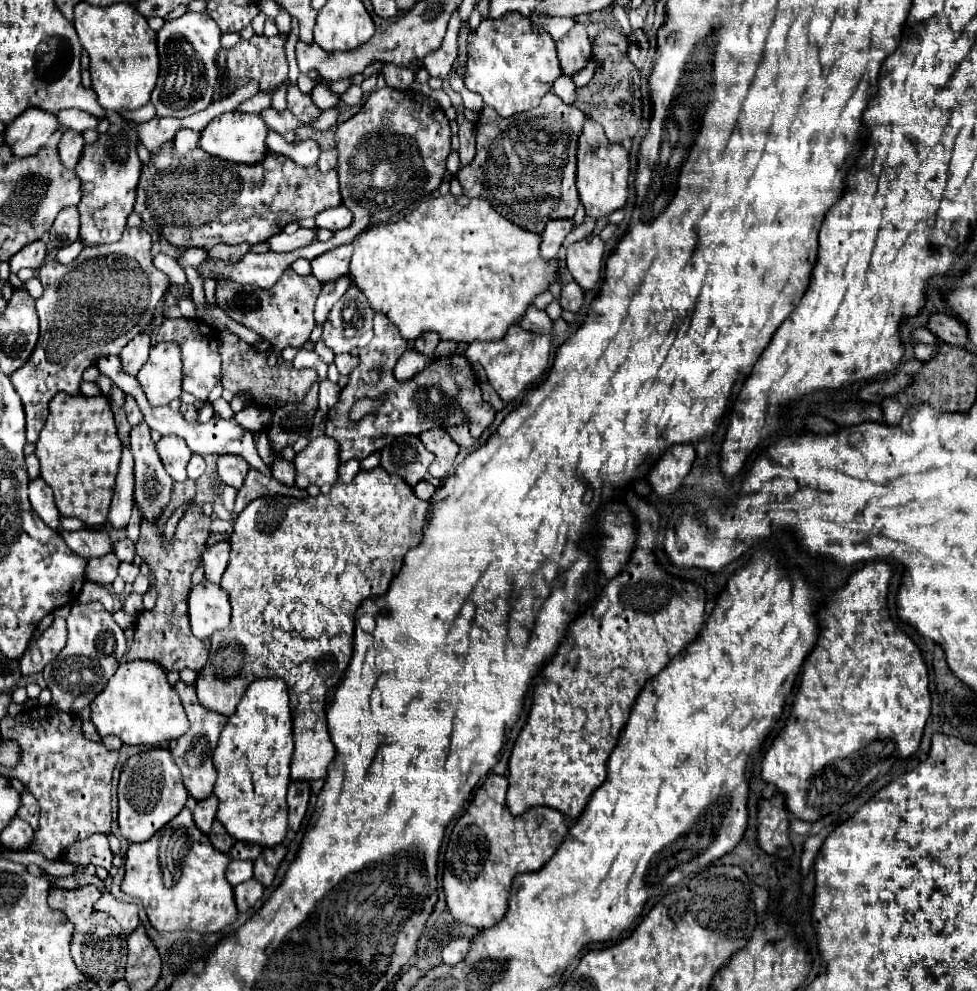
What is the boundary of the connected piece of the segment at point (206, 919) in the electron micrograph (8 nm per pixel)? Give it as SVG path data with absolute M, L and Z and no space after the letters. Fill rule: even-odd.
M183 809L153 839L129 845L121 891L143 903L151 927L159 933L217 933L237 919L233 887L225 879L227 865L227 855L211 847L209 837L195 827L191 811Z

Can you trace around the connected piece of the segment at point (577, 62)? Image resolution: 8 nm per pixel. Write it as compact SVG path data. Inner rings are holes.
M581 23L575 25L567 37L557 41L557 51L559 51L561 69L565 75L573 75L581 71L591 57L591 41L587 37L585 25Z

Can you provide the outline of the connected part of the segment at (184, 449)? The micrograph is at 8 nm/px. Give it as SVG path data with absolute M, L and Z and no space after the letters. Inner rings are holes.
M165 435L161 437L157 443L157 453L167 469L167 473L175 479L175 481L185 481L187 479L187 463L191 459L191 449L187 447L187 443L175 435Z

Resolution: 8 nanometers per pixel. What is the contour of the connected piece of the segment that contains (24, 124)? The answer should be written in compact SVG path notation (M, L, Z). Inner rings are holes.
M31 109L19 115L13 123L7 125L3 139L11 153L19 159L37 155L37 151L49 141L49 137L57 131L59 123L55 115L47 115L47 111Z

